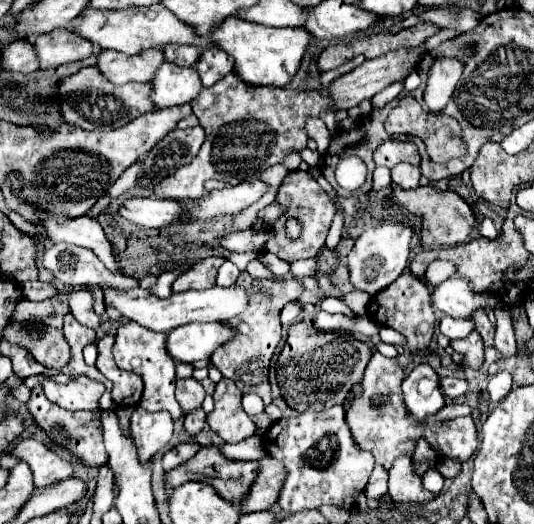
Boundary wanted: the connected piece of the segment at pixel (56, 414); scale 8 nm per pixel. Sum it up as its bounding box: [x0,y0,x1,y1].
[26,387,108,467]

